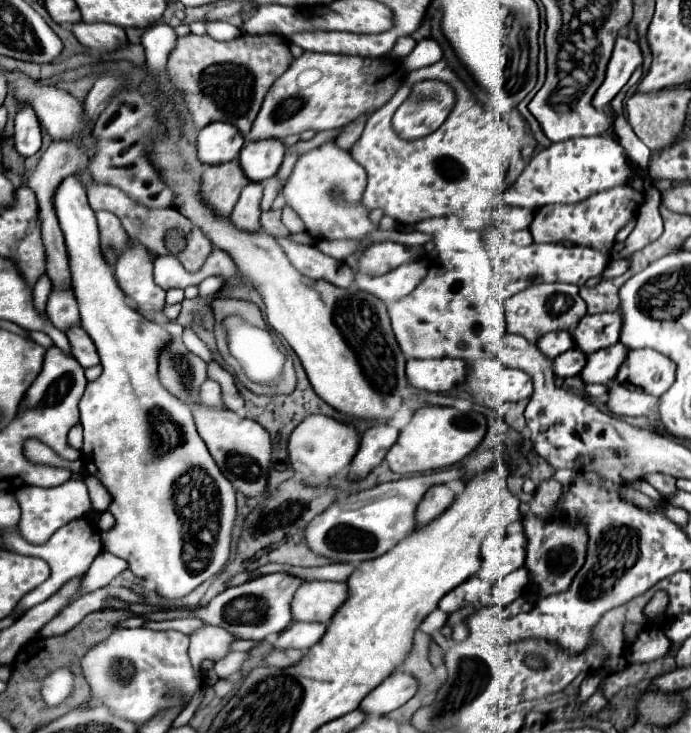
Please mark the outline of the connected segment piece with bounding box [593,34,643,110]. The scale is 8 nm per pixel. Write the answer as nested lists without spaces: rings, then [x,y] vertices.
[[[625,34],[619,36],[605,72],[605,80],[593,96],[593,108],[603,110],[615,98],[615,94],[629,82],[631,74],[642,64],[643,53],[639,51],[638,54],[633,54],[633,40]]]

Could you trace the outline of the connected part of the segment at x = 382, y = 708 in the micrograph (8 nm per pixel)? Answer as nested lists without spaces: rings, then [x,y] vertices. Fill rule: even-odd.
[[[393,672],[387,680],[383,680],[373,692],[369,692],[363,702],[359,704],[359,710],[365,714],[389,714],[391,710],[403,706],[413,694],[417,692],[417,680],[403,672]]]

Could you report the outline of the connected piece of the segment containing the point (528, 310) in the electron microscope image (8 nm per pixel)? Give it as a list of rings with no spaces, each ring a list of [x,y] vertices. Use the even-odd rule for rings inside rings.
[[[535,284],[511,298],[505,300],[505,318],[507,330],[511,334],[519,334],[529,342],[535,342],[541,334],[555,330],[569,330],[577,326],[577,322],[585,316],[585,302],[579,296],[579,286],[573,284]]]

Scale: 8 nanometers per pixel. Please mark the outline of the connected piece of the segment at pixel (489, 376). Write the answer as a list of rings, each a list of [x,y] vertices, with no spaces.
[[[497,358],[467,364],[467,386],[473,394],[491,394],[503,402],[517,402],[533,394],[533,382],[523,370],[507,368]]]

